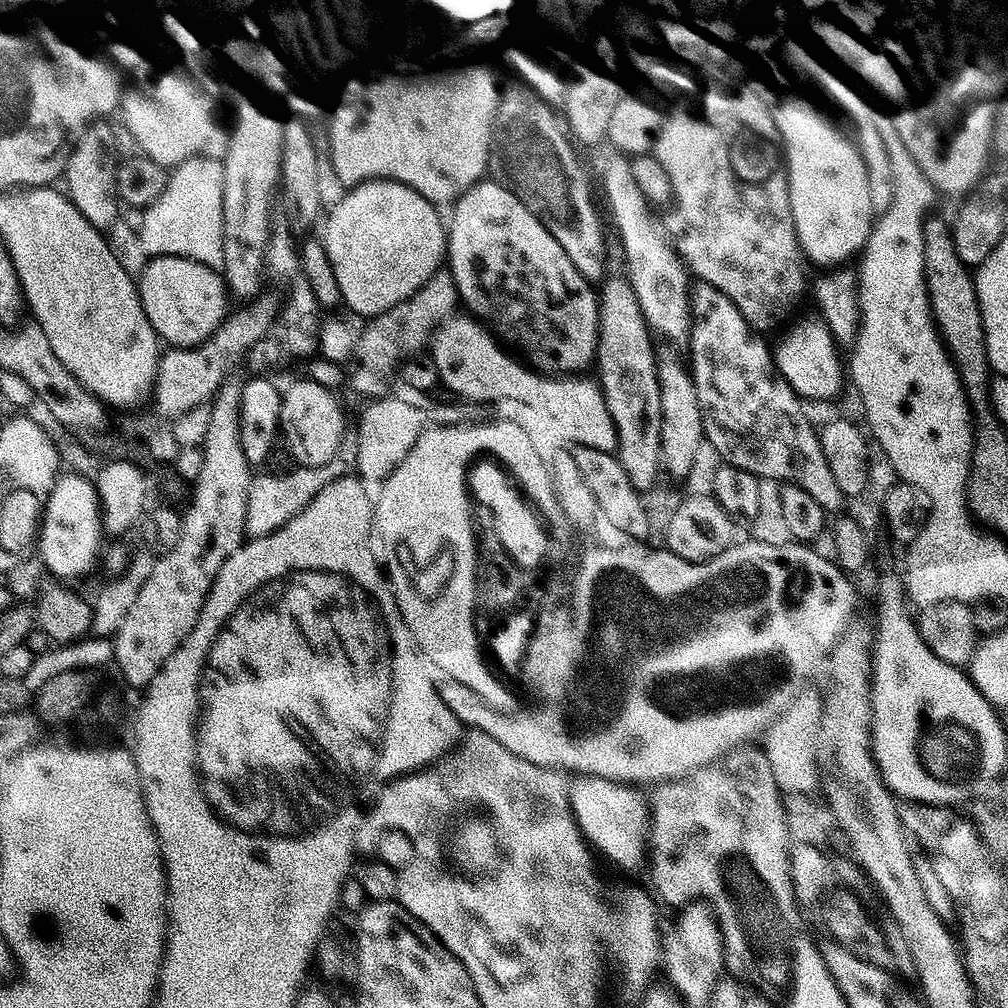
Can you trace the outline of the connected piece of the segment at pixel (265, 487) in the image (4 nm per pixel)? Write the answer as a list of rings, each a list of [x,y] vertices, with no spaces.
[[[345,442],[340,446],[340,455],[330,458],[317,468],[297,467],[296,472],[289,476],[280,476],[275,480],[272,476],[264,476],[261,480],[253,479],[248,486],[248,513],[244,519],[244,526],[249,537],[268,536],[271,532],[281,528],[287,520],[293,520],[302,509],[313,500],[327,484],[341,479],[345,475],[344,468],[352,468],[354,448],[351,443]]]

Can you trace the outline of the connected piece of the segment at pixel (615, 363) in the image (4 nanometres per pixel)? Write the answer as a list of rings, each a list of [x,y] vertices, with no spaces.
[[[605,275],[598,288],[598,303],[600,305],[600,336],[596,340],[594,372],[597,372],[595,375],[598,377],[600,389],[604,392],[606,410],[614,422],[616,431],[614,454],[622,462],[622,470],[626,470],[626,478],[630,478],[630,486],[634,486],[641,494],[647,494],[656,484],[656,475],[660,476],[662,472],[660,459],[662,401],[659,397],[659,376],[656,373],[657,353],[652,352],[654,336],[644,320],[642,310],[638,306],[638,298],[634,294],[627,275]]]

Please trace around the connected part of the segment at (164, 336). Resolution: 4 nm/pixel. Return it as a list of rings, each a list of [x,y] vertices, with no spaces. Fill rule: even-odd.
[[[153,256],[147,263],[138,275],[138,287],[144,313],[157,337],[178,348],[194,348],[213,336],[230,308],[223,275],[184,256]]]

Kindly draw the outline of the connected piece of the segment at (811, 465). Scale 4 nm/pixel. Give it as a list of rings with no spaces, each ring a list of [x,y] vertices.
[[[693,283],[690,299],[692,327],[686,347],[692,351],[690,373],[704,424],[703,437],[714,444],[723,463],[738,466],[760,479],[797,484],[825,513],[839,513],[846,497],[838,490],[834,474],[830,474],[819,431],[812,429],[801,397],[776,369],[773,349],[764,341],[767,339],[751,328],[738,306],[714,286]]]

